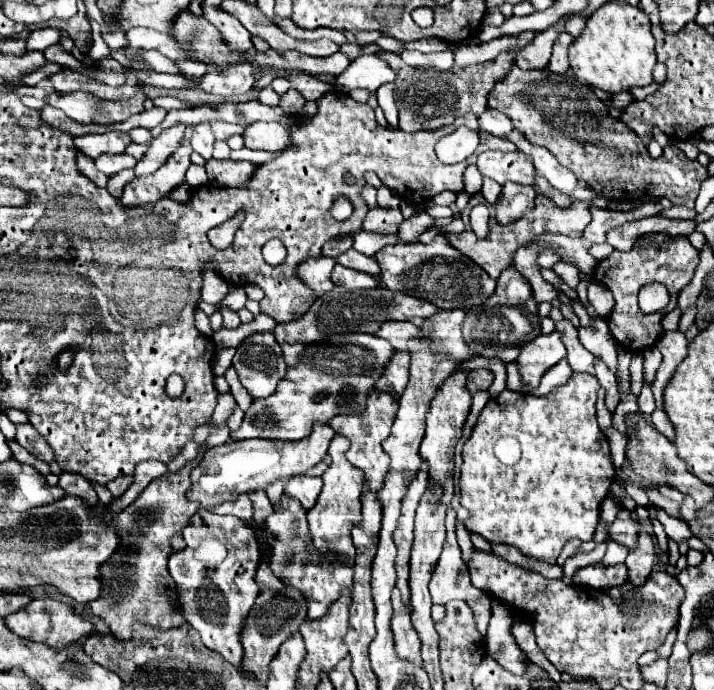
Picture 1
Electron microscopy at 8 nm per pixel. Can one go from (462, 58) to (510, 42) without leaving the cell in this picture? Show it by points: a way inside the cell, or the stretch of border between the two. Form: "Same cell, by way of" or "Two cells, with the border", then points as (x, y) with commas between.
Same cell, by way of (486, 52)

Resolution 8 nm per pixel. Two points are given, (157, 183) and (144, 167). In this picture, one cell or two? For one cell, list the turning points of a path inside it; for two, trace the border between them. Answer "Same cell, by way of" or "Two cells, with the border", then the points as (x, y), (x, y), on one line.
Two cells, with the border (136, 178), (151, 176), (157, 169), (160, 169), (167, 162), (167, 159), (174, 155), (175, 151), (182, 145), (186, 128)

